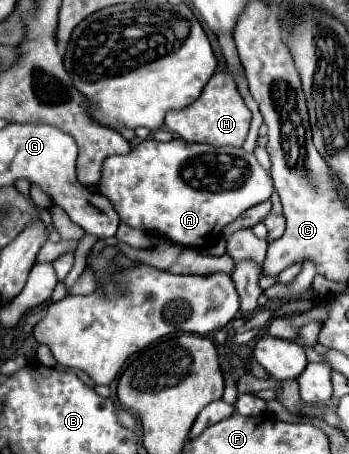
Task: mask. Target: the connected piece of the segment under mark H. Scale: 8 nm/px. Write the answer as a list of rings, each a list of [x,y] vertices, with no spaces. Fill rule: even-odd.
[[[216,72],[208,80],[208,84],[204,86],[196,102],[186,106],[184,110],[166,114],[166,126],[172,134],[178,134],[180,138],[188,142],[204,142],[216,148],[218,146],[238,146],[240,148],[248,136],[250,120],[252,120],[252,114],[246,108],[242,96],[238,94],[230,72]]]

